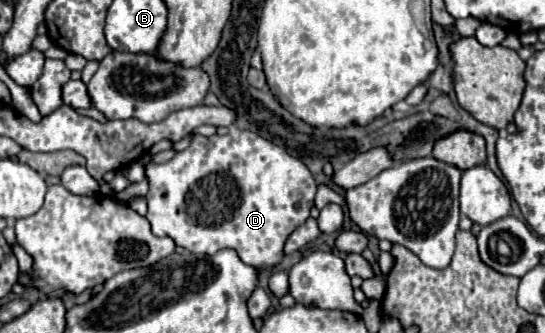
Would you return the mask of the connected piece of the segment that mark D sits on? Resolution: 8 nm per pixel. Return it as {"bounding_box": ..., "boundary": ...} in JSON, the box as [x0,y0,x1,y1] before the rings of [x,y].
{"bounding_box":[142,132,316,266],"boundary":[[[246,132],[242,138],[244,142],[232,142],[228,134],[212,138],[196,134],[186,150],[178,152],[164,164],[154,164],[144,158],[142,164],[150,184],[146,194],[146,218],[156,236],[166,234],[176,242],[176,246],[182,246],[192,254],[216,254],[222,248],[232,248],[248,266],[276,266],[284,258],[284,244],[290,232],[310,218],[316,180],[302,160],[290,156],[284,148],[270,144],[270,140],[262,140],[262,136],[252,132]]]}

